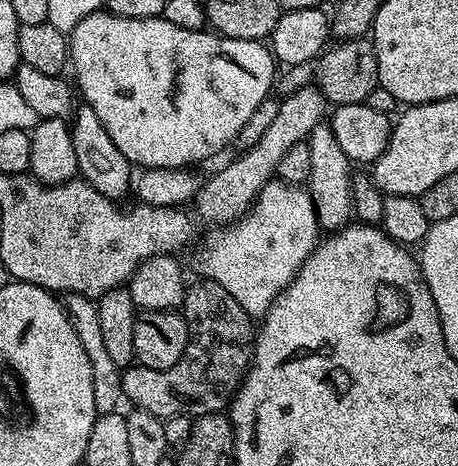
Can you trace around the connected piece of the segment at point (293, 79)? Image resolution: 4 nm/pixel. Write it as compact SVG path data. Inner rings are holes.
M363 36L343 39L334 45L331 45L317 59L315 66L305 62L281 71L274 85L277 94L279 92L278 96L283 98L292 95L300 88L311 85L315 80L318 89L331 105L343 106L344 104L365 102L367 96L380 84L378 81L379 64L376 60L373 41ZM314 68L316 68L316 79L312 78Z

